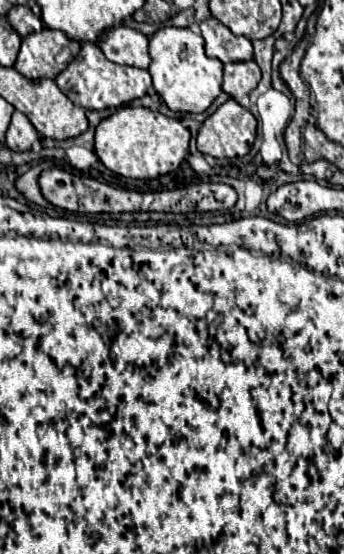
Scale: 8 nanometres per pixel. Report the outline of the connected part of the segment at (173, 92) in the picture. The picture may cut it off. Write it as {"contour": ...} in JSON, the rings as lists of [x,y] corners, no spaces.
{"contour":[[[161,27],[149,39],[149,55],[149,75],[153,79],[153,87],[171,111],[203,113],[222,92],[223,63],[205,55],[203,37],[195,35],[191,29]]]}

